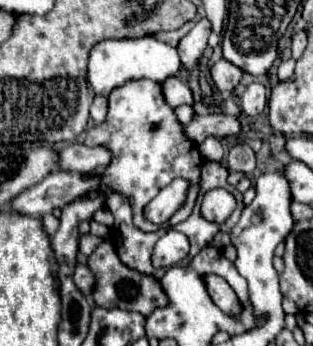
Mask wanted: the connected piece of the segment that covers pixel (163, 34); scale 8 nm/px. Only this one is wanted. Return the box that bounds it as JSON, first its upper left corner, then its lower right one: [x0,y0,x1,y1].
[158,19,196,47]

